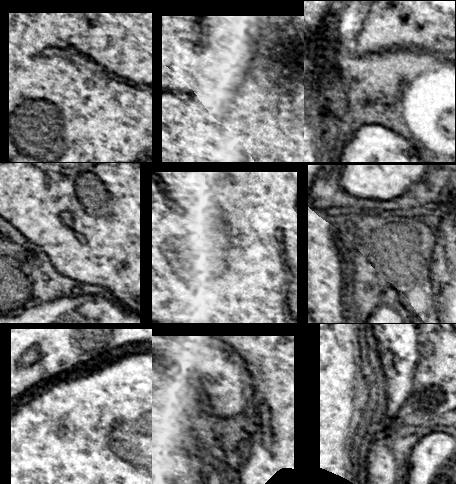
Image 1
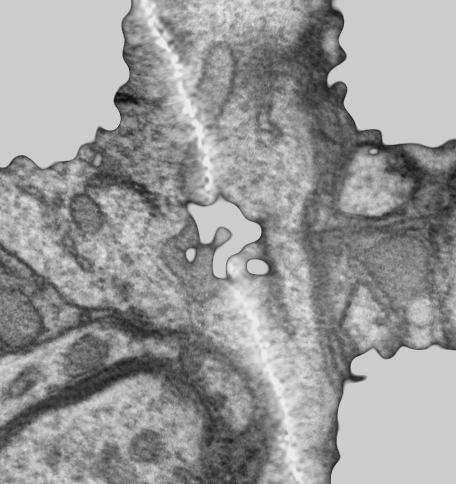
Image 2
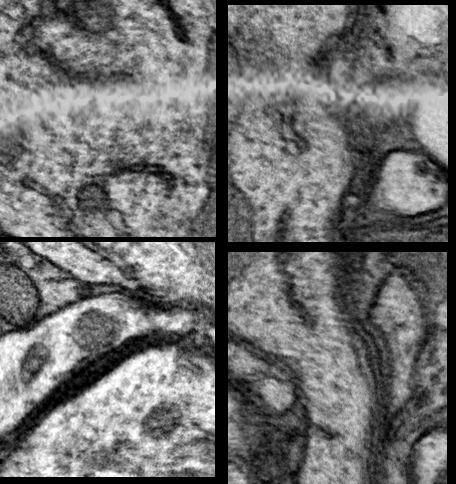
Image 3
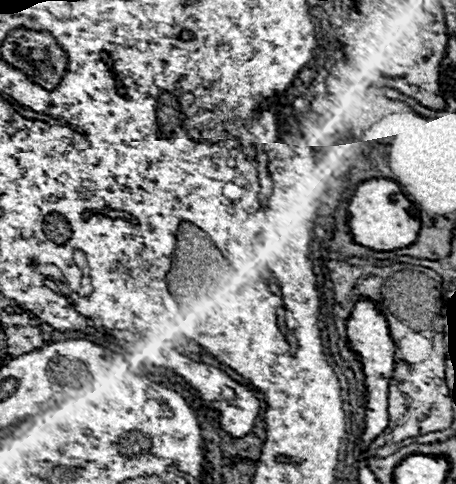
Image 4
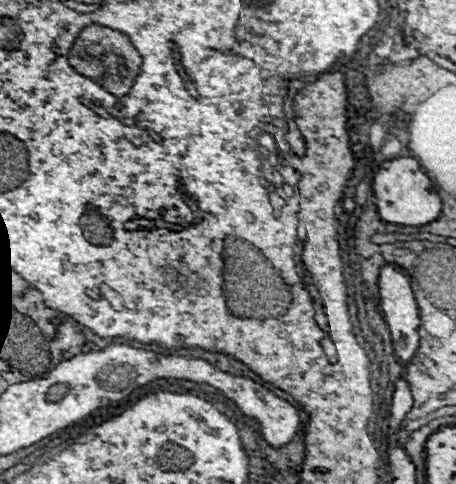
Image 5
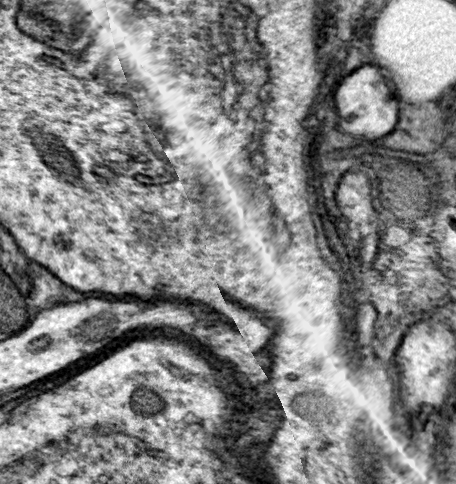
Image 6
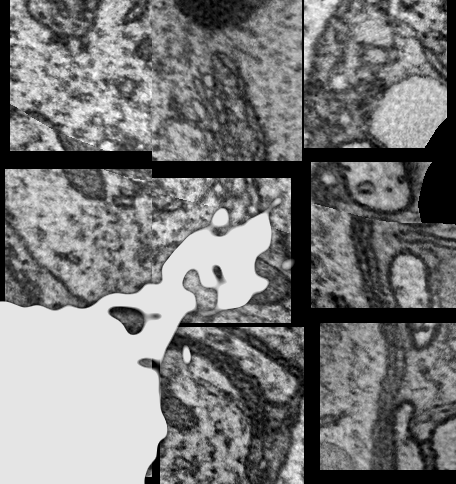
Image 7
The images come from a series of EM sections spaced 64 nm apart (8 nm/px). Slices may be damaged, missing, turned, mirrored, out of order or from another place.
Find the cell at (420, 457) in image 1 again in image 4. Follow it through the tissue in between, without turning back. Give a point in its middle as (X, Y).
(417, 479)

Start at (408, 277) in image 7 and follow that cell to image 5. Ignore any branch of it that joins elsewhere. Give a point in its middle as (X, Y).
(396, 302)

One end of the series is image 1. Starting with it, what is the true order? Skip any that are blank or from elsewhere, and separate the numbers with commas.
1, 2, 3, 4, 5, 6, 7

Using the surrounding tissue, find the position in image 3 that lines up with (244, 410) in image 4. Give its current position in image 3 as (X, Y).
(283, 381)

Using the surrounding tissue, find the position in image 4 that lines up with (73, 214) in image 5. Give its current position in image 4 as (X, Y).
(32, 204)

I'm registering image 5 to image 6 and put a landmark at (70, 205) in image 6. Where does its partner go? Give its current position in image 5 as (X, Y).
(99, 265)

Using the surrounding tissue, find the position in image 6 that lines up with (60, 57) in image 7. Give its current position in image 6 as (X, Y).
(56, 70)

